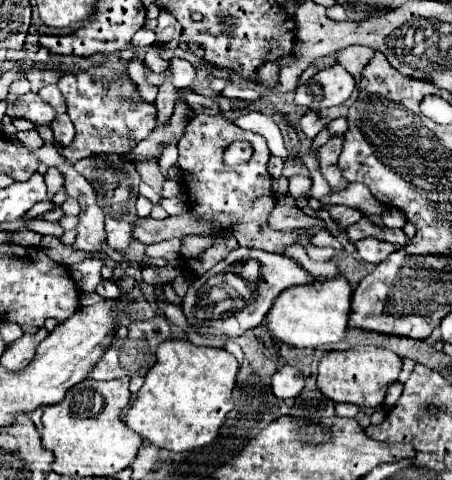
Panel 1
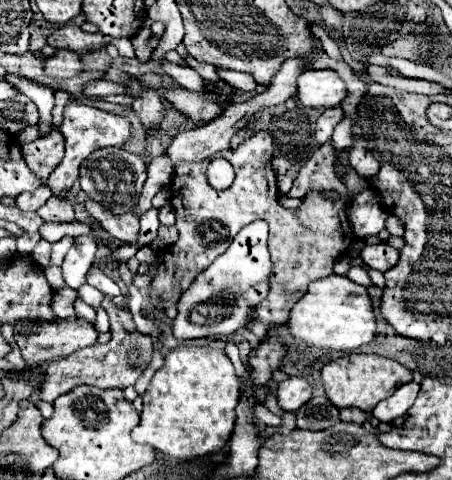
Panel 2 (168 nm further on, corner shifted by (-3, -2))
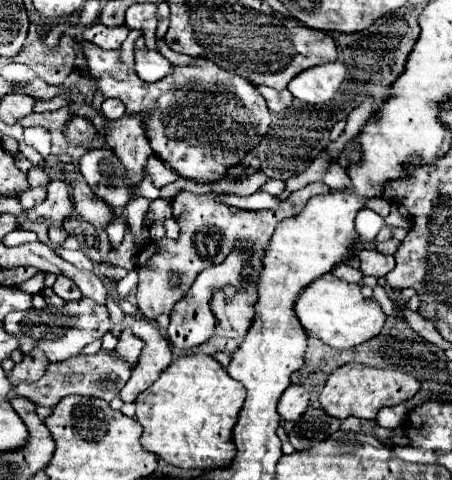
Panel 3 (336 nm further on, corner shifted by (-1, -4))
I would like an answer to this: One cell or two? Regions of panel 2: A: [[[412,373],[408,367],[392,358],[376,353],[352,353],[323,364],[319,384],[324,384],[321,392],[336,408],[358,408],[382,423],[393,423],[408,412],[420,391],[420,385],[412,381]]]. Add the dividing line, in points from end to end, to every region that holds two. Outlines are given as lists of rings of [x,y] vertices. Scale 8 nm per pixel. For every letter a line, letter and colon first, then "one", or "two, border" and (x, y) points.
A: two, border (411, 381), (400, 385), (384, 398), (371, 413)

